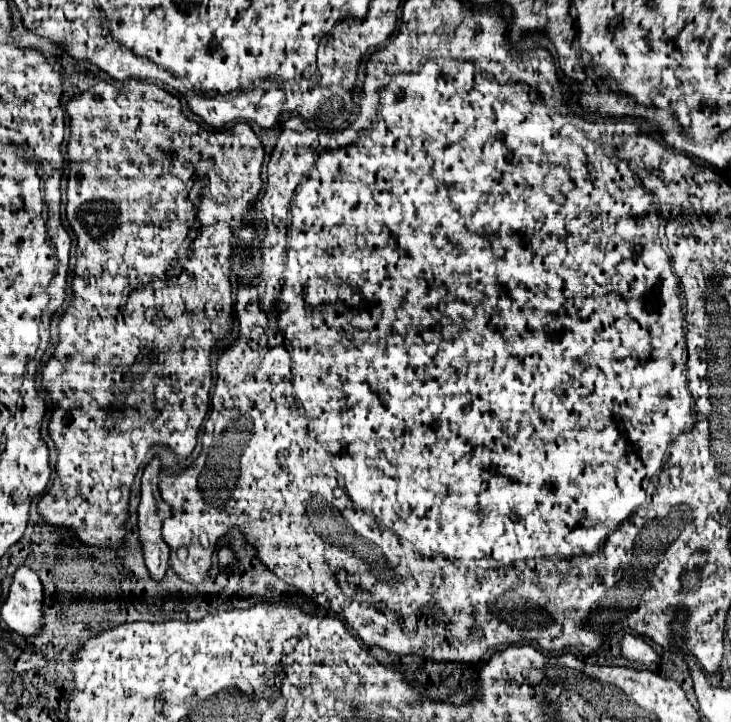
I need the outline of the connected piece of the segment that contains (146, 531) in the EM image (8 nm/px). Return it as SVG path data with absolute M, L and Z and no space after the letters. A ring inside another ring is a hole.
M154 456L146 464L144 476L142 476L142 500L140 500L140 506L138 506L138 528L140 528L140 542L142 542L146 566L152 574L152 578L156 582L162 582L162 578L164 578L168 566L170 566L170 546L162 540L162 522L172 516L172 508L160 496L158 474L160 474L160 456Z

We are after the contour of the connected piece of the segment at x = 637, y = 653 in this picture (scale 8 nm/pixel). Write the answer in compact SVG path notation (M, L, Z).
M624 634L622 640L618 642L620 654L628 660L638 660L638 662L656 662L658 660L658 652L640 636L634 634Z

